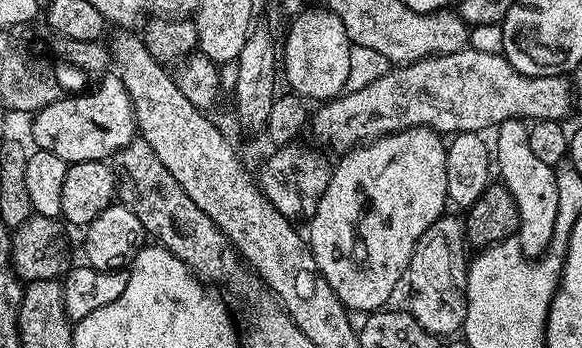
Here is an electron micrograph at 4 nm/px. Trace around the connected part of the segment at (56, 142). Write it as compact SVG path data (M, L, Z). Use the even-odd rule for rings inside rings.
M106 73L100 76L98 83L101 84L94 91L89 91L86 95L69 95L66 99L65 96L58 97L54 103L32 116L33 139L40 150L55 153L55 157L63 157L67 164L96 159L105 161L134 139L137 135L137 122L133 116L131 97L127 97L127 89L123 89L123 81L116 73Z

